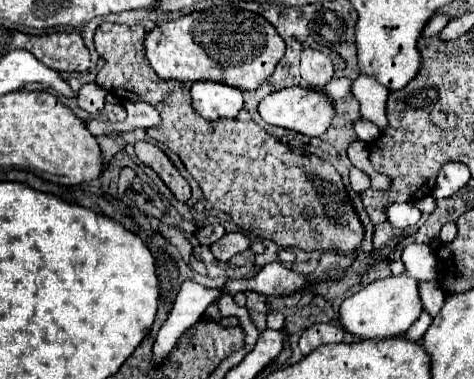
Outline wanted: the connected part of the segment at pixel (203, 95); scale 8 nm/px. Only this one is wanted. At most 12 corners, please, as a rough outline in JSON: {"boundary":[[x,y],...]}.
{"boundary":[[221,82],[191,86],[193,108],[205,120],[235,118],[243,94]]}

